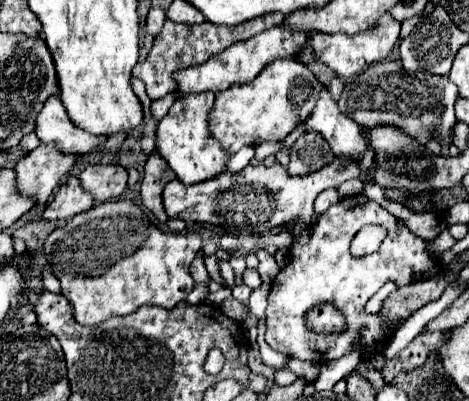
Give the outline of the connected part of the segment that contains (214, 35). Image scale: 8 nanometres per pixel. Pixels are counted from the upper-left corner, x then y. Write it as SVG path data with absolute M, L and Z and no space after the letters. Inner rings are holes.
M166 20L162 32L154 40L154 46L152 46L148 58L142 62L142 66L134 68L134 76L140 78L146 84L148 98L158 100L158 98L176 90L176 84L172 80L172 72L188 68L188 66L196 66L200 62L206 62L210 56L226 50L230 44L234 44L238 40L244 40L244 38L246 38L244 24L228 28L228 26L218 26L218 24L212 24L212 22L176 24L172 20Z

